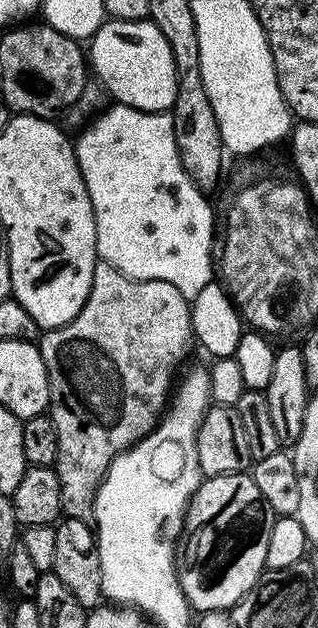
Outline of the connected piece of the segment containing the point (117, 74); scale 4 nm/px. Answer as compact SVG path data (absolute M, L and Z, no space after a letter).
M119 18L103 21L88 42L88 66L93 77L95 74L103 88L114 97L115 103L148 112L166 112L174 105L178 77L172 48L168 48L164 32L152 21L133 22Z

